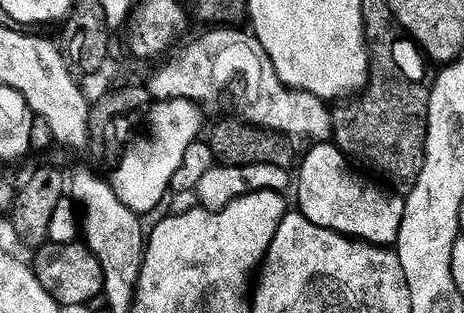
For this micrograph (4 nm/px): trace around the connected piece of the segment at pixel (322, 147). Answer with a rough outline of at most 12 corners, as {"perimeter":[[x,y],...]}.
{"perimeter":[[333,141],[296,170],[297,209],[312,224],[384,247],[405,197],[365,186]]}

